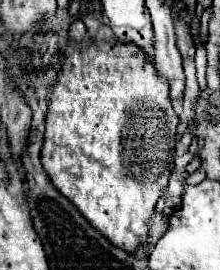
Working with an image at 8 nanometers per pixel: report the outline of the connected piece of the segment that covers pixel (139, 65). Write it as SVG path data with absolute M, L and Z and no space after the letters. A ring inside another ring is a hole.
M114 39L102 43L70 41L66 59L56 79L52 101L46 113L46 133L42 145L42 167L54 187L100 231L114 247L134 253L148 239L148 223L156 201L162 197L174 167L178 115L168 101L168 85L156 77L156 69L144 53L132 45L116 45Z

